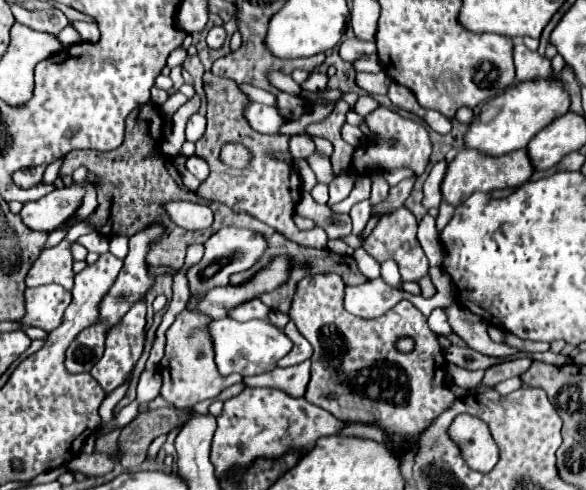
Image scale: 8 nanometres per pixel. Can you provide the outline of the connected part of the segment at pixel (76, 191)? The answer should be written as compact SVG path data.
M74 182L70 188L56 188L40 200L26 202L20 210L20 218L32 230L52 232L56 226L60 226L60 222L64 222L64 218L72 216L82 198L84 188Z

